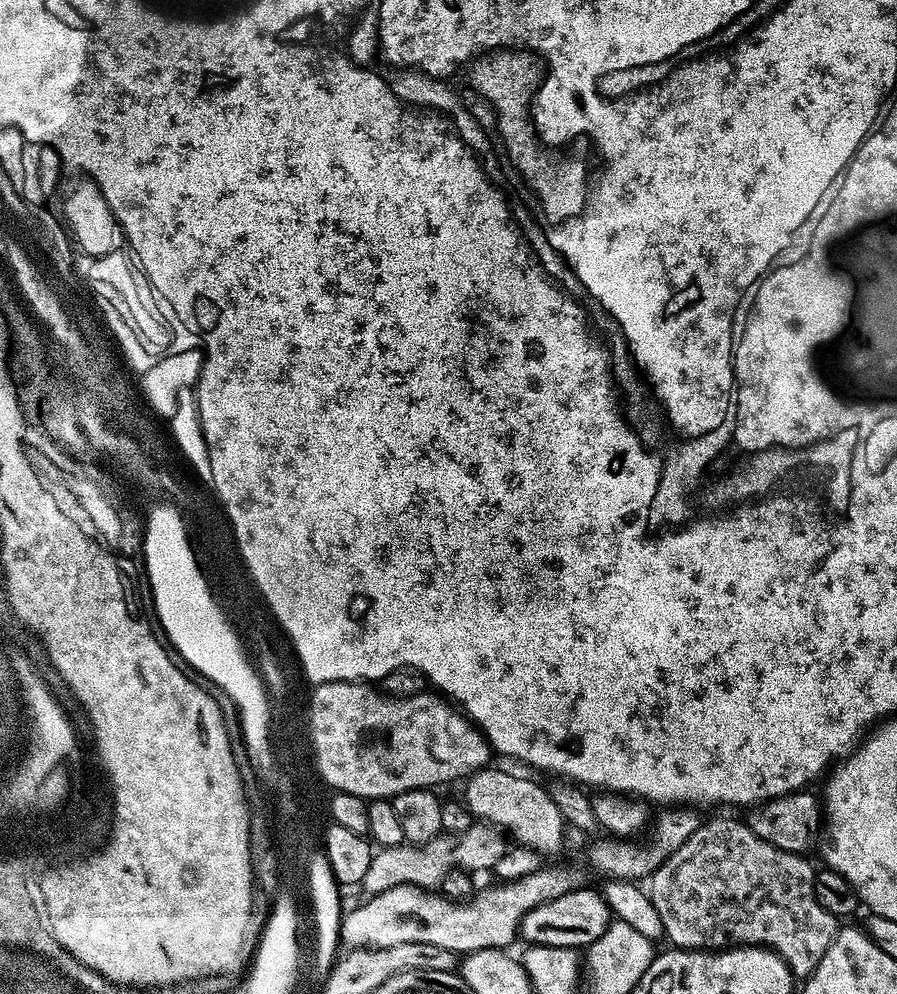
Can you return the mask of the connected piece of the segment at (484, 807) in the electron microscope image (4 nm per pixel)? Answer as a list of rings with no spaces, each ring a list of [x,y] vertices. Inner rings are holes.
[[[489,766],[463,781],[462,803],[477,821],[483,822],[501,833],[513,836],[515,843],[540,853],[541,857],[556,856],[560,852],[560,835],[566,831],[562,814],[552,801],[551,791],[524,776],[503,772]]]

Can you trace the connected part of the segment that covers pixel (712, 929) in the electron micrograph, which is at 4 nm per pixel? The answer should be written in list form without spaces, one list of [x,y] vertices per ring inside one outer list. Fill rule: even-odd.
[[[712,820],[709,824],[701,823],[696,829],[696,833],[684,843],[679,850],[672,853],[664,863],[656,867],[656,871],[650,877],[650,895],[654,910],[658,910],[658,918],[662,918],[662,926],[664,927],[664,936],[669,940],[671,947],[676,950],[692,950],[697,947],[696,936],[712,936],[716,932],[715,947],[720,950],[729,950],[731,948],[742,948],[745,946],[759,946],[768,948],[772,952],[776,952],[788,964],[793,977],[807,978],[811,976],[812,971],[818,966],[818,962],[822,962],[822,956],[826,954],[826,950],[832,944],[832,939],[836,937],[838,931],[838,920],[831,913],[827,912],[816,897],[816,878],[817,869],[812,869],[807,864],[803,855],[787,852],[786,850],[778,850],[770,842],[766,842],[762,838],[758,838],[748,828],[747,823],[736,820]]]

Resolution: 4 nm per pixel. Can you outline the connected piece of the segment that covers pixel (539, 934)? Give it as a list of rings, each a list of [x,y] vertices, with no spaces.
[[[573,887],[572,891],[546,902],[542,906],[534,906],[526,918],[520,923],[519,939],[525,945],[545,944],[546,946],[562,946],[577,950],[587,949],[596,939],[602,937],[608,925],[613,922],[612,911],[599,891],[591,892],[588,888]]]

